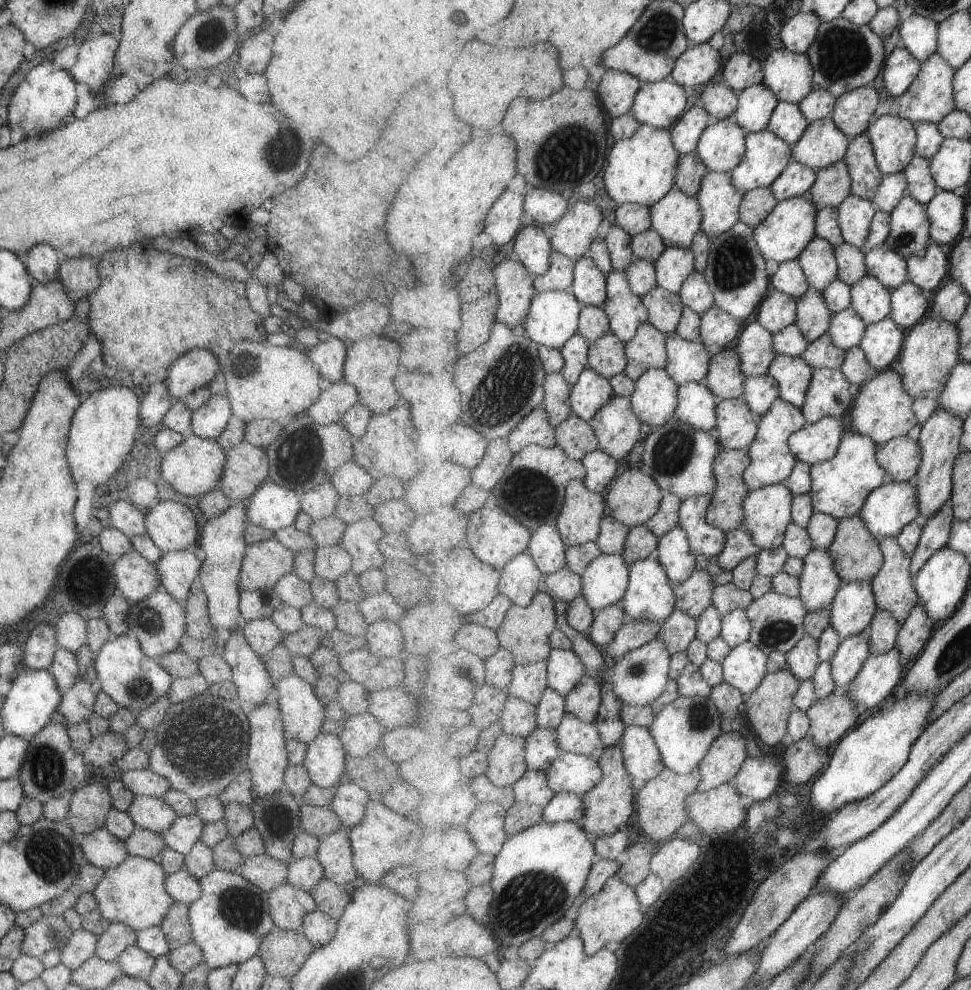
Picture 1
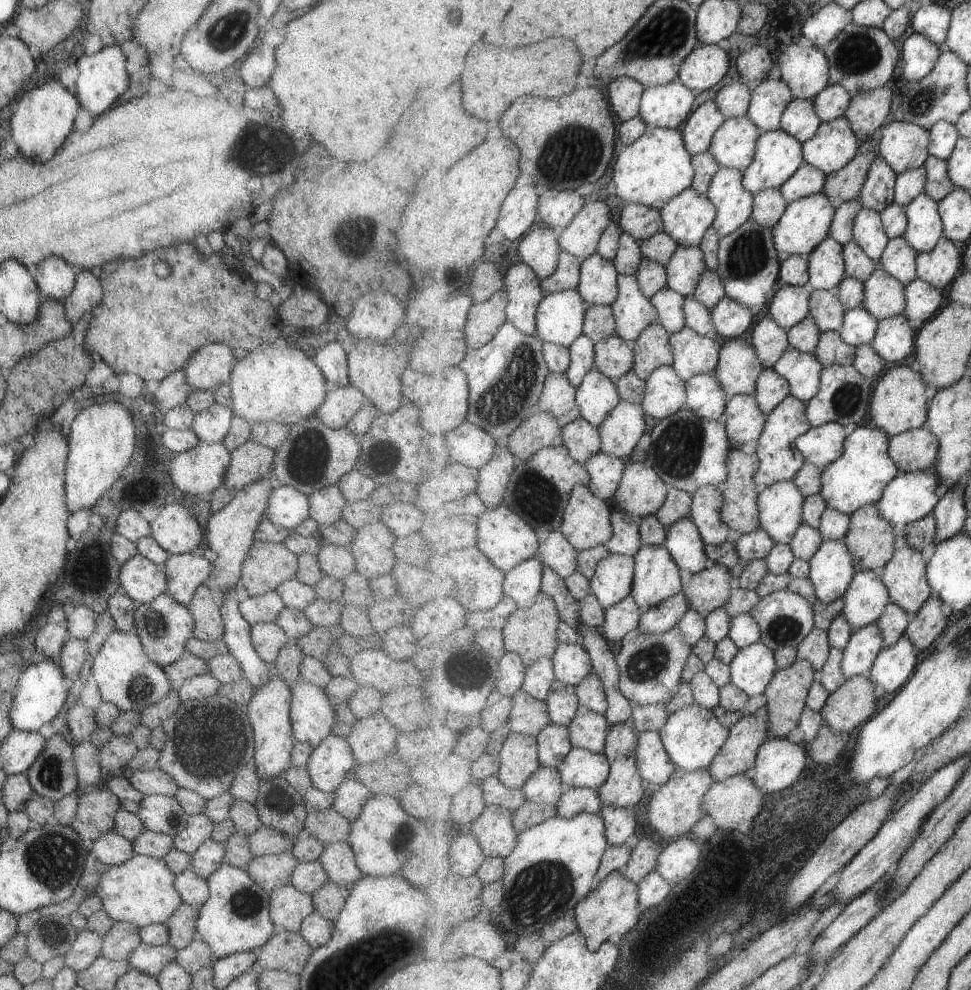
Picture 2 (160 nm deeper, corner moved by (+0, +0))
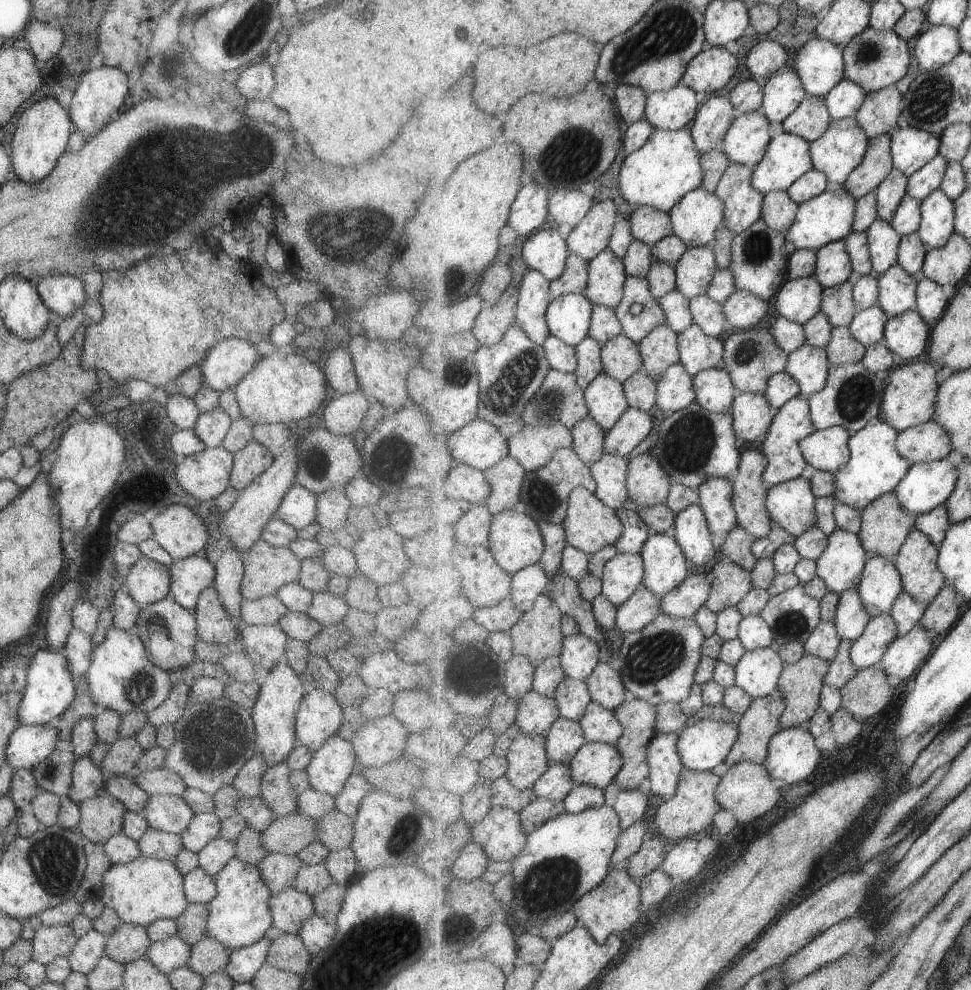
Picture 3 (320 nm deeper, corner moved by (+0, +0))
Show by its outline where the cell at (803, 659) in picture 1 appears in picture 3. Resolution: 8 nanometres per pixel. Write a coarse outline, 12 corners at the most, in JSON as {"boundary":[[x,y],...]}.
{"boundary":[[821,621],[806,652],[832,661],[842,638],[835,621]]}

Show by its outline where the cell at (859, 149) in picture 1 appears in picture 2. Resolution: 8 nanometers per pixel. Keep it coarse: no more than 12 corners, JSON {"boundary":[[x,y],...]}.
{"boundary":[[881,156],[860,199],[882,213],[895,203],[898,172]]}

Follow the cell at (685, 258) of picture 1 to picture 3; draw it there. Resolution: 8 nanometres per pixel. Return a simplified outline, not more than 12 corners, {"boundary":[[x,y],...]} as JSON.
{"boundary":[[713,245],[687,249],[677,290],[707,295],[719,268]]}

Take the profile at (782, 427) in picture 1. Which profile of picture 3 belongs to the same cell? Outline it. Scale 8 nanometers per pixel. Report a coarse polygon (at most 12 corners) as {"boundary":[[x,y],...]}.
{"boundary":[[802,395],[777,411],[761,449],[768,487],[809,473],[800,444],[817,427]]}

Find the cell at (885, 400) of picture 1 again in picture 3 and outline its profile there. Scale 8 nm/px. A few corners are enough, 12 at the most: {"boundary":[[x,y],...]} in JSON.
{"boundary":[[937,367],[889,372],[881,420],[899,432],[935,420]]}

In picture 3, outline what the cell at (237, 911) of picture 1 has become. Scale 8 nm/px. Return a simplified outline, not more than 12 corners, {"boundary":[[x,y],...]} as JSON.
{"boundary":[[231,857],[212,876],[206,936],[227,950],[272,926],[255,865]]}

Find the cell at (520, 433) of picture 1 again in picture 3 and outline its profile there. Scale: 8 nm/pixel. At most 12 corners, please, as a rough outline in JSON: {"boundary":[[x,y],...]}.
{"boundary":[[563,422],[525,425],[509,437],[510,456],[528,472],[547,466],[574,434]]}

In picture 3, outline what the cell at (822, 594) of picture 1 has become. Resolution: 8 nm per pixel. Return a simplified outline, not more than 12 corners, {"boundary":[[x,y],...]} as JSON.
{"boundary":[[828,536],[817,574],[841,594],[860,584],[869,558],[862,538]]}

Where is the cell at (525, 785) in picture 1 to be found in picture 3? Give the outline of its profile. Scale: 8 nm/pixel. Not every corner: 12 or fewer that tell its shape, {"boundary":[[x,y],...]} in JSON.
{"boundary":[[569,763],[551,764],[534,784],[539,797],[564,801],[579,785]]}

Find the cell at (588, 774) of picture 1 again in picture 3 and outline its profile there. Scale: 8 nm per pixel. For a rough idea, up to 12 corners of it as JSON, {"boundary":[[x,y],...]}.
{"boundary":[[588,742],[569,764],[579,785],[605,790],[624,758],[617,745]]}

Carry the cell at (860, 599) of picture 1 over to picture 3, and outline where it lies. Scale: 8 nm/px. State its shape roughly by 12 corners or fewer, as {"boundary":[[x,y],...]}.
{"boundary":[[867,561],[858,591],[872,616],[889,614],[904,591],[895,562]]}

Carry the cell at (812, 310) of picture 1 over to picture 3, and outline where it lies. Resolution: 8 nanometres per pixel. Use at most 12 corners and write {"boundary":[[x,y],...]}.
{"boundary":[[857,277],[827,287],[822,294],[834,327],[846,327],[857,316]]}

